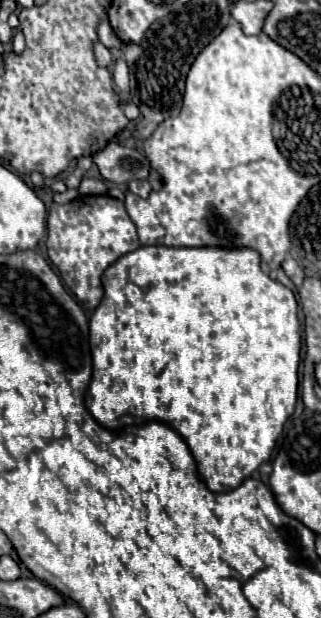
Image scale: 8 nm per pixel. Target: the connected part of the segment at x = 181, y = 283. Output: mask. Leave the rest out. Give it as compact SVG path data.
M140 246L114 264L110 264L102 274L104 298L100 306L90 316L90 348L94 370L92 382L86 392L86 406L90 414L106 428L120 430L126 424L136 424L144 420L160 420L172 426L190 446L190 452L198 464L200 478L212 492L228 492L236 488L244 478L248 478L262 462L270 459L278 436L282 434L286 418L294 412L298 398L301 330L298 322L298 304L290 288L272 280L260 270L260 254L252 248L172 248L172 246Z

